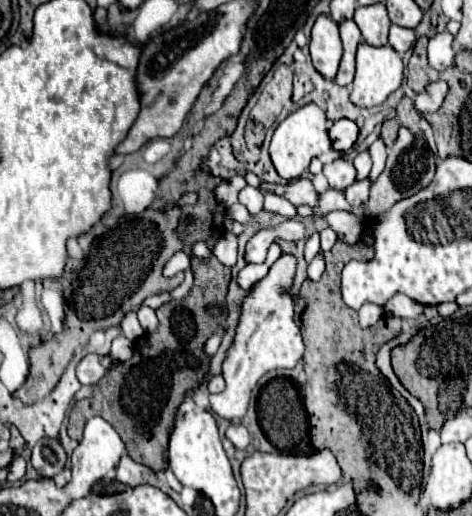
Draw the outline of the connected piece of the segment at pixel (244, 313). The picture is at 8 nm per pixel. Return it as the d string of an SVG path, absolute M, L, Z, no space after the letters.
M283 254L277 262L271 264L267 276L255 282L243 298L235 336L223 360L225 390L211 396L213 414L219 414L227 420L239 420L247 412L249 394L263 374L275 368L293 368L301 360L303 344L291 344L299 340L299 328L293 322L293 298L289 294L295 278L295 268L297 258L293 254Z

